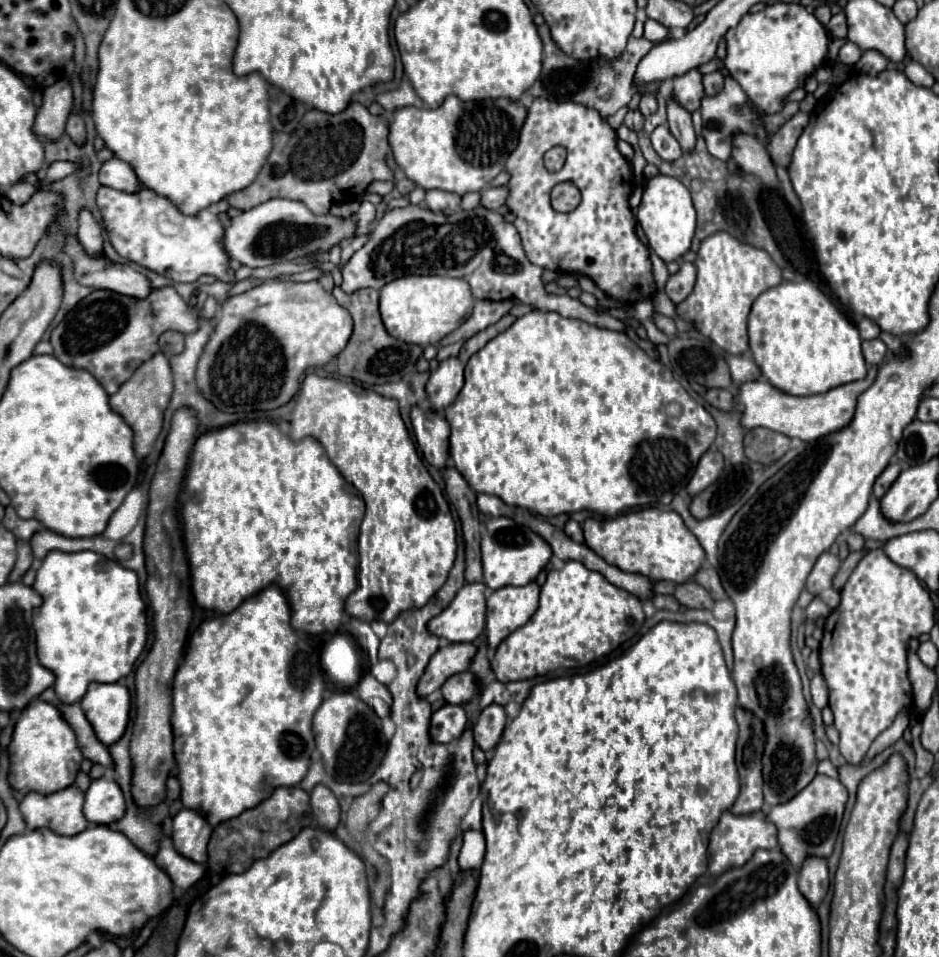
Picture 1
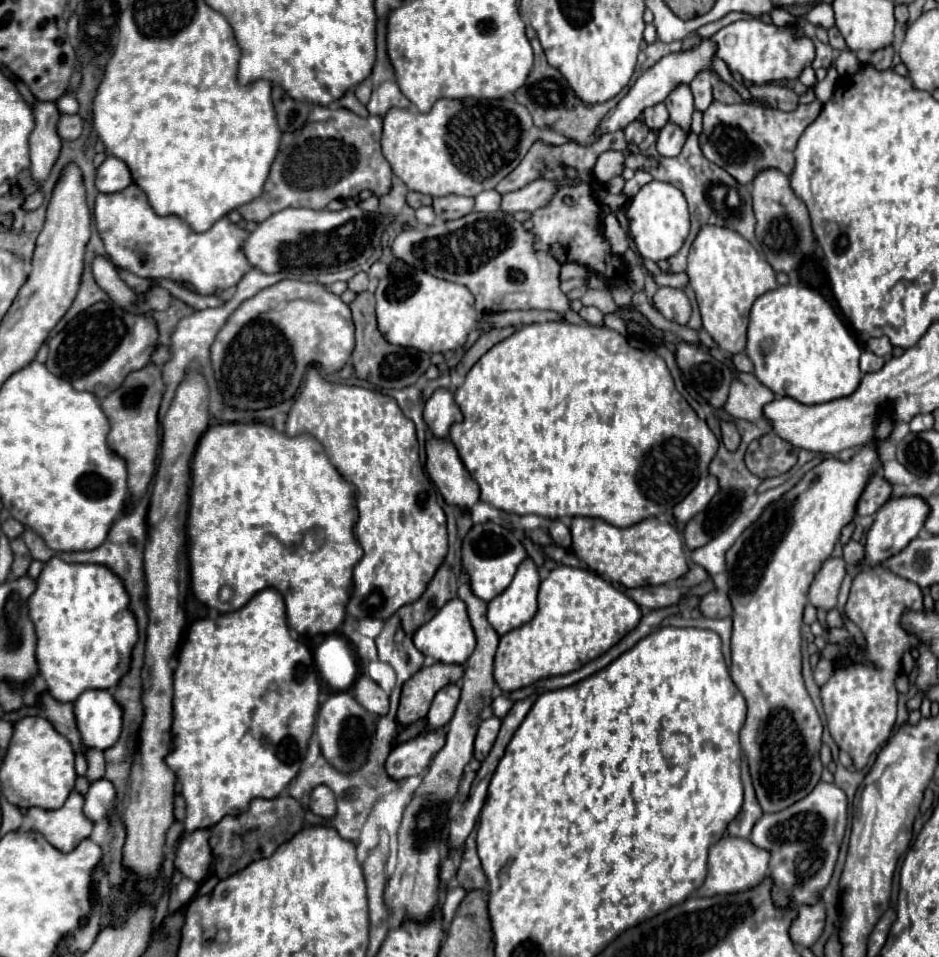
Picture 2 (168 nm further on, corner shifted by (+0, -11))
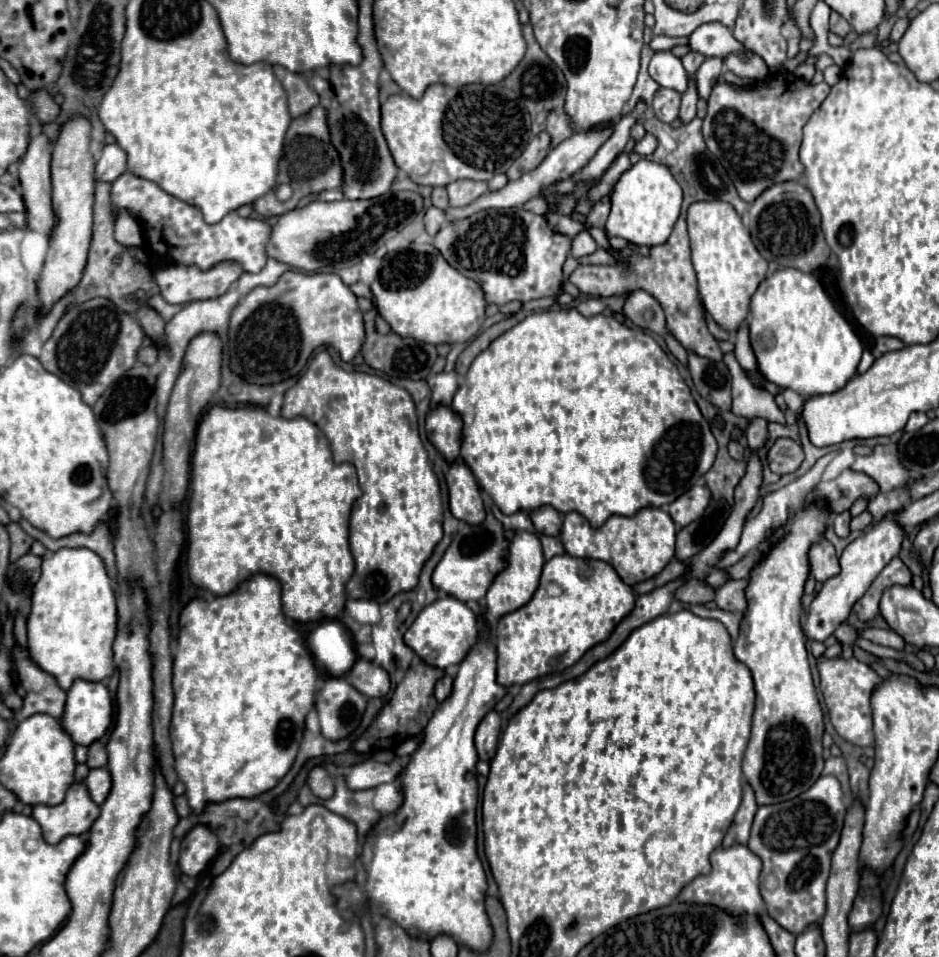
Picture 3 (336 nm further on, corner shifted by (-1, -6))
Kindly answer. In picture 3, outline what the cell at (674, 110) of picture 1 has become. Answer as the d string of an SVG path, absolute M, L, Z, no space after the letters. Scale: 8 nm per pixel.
M658 51L650 61L650 75L656 83L666 89L672 89L680 95L686 93L690 75L682 67L682 61L674 57L670 51Z

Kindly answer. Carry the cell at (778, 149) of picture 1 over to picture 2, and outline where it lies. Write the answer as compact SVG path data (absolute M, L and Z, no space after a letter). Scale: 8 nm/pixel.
M815 98L811 104L799 104L793 112L777 108L759 108L747 104L721 104L713 102L703 112L703 132L699 134L701 152L737 182L749 186L753 178L769 168L791 174L795 168L795 146L803 130L819 116L821 102Z

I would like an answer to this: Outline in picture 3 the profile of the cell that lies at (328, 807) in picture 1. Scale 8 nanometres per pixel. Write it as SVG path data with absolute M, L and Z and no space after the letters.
M314 767L310 771L310 775L308 775L308 787L322 801L326 801L326 799L330 799L334 795L334 781L332 781L332 777L322 767Z

